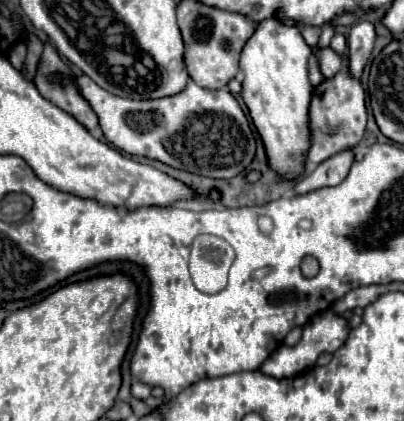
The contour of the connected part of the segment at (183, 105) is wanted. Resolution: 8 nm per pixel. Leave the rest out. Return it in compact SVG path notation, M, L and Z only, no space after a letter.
M84 74L76 78L76 86L98 114L106 140L126 154L148 156L208 178L234 178L254 160L254 134L238 100L226 88L204 90L190 80L180 94L168 98L128 100L106 92Z

